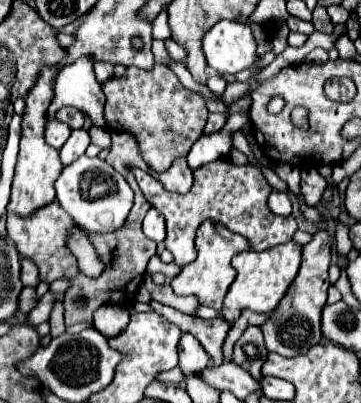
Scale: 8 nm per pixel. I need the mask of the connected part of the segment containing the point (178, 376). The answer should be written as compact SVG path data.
M177 366L177 368L173 368L173 370L161 372L161 374L157 376L157 380L159 380L159 382L167 382L167 384L181 384L181 382L185 380L185 376L183 376L183 372L181 372L179 366Z

